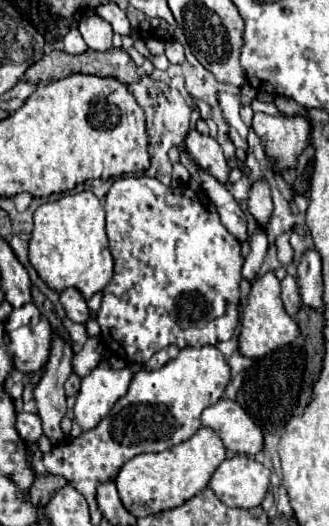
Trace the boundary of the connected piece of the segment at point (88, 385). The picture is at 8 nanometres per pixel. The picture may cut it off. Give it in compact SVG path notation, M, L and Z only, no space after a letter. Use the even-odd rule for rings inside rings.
M93 368L91 374L81 382L81 390L73 408L75 422L83 430L95 428L115 406L115 402L125 396L131 378L133 372L129 372L129 368Z

